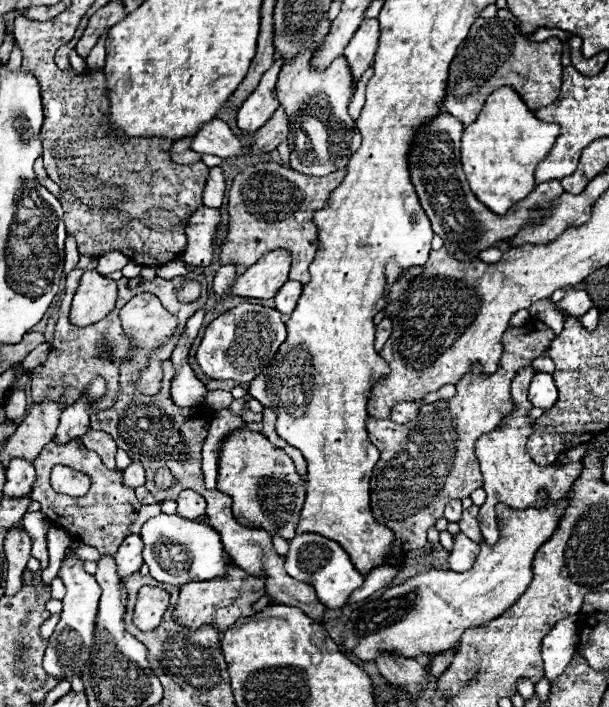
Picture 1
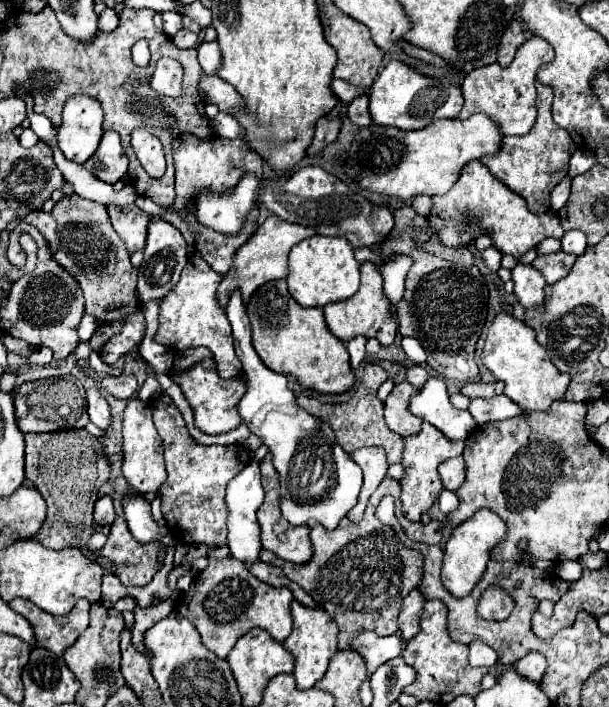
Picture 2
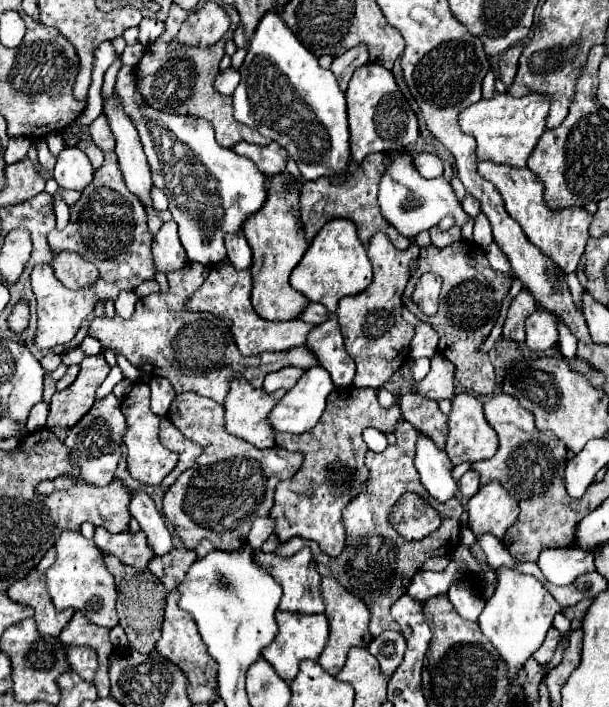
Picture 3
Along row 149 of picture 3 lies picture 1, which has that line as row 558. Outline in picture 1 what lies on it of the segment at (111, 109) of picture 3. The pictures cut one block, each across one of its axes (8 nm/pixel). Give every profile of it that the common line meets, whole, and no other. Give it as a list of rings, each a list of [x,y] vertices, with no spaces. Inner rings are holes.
[[[138,534],[126,536],[126,540],[120,544],[114,558],[116,558],[116,564],[118,564],[118,574],[120,576],[130,576],[130,574],[138,572],[140,566],[144,564],[140,536]]]

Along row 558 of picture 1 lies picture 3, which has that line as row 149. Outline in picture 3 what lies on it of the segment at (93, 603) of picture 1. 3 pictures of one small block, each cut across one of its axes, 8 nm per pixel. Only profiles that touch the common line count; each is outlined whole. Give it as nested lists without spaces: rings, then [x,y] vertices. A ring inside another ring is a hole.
[[[66,146],[60,152],[56,168],[54,168],[54,178],[60,188],[84,190],[92,182],[92,176],[94,176],[94,168],[92,168],[88,156],[84,156],[84,152],[80,152],[80,148]]]

